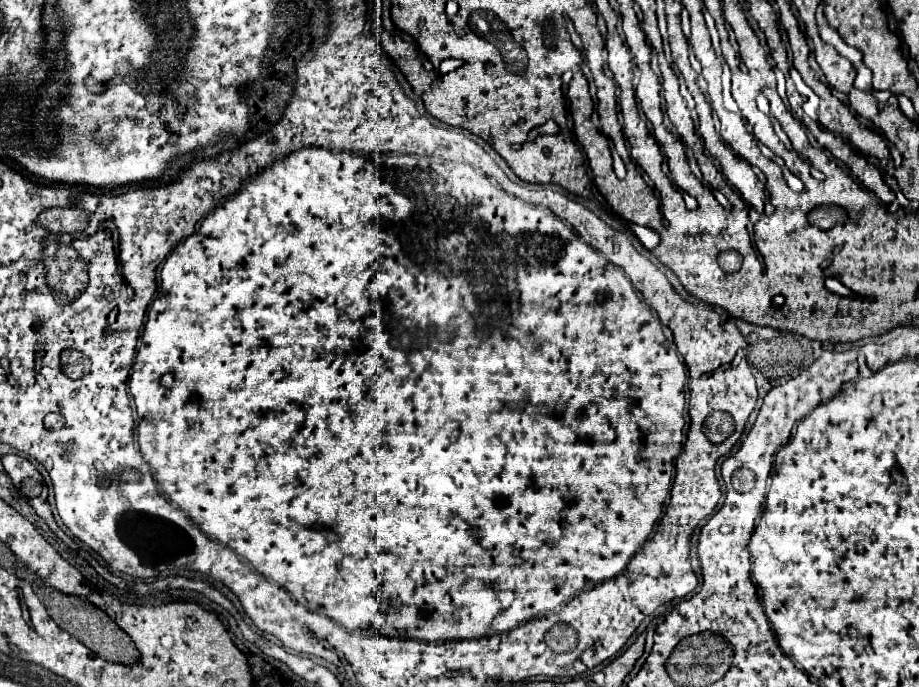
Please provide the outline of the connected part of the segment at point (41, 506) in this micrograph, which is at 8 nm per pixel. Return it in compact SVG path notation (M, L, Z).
M46 496L32 498L32 500L28 500L28 504L30 504L30 506L34 508L34 512L50 526L50 530L56 530L56 528L58 528L56 520L54 520L54 516L52 516L52 510L50 510L50 506L48 506L48 502L46 502Z

